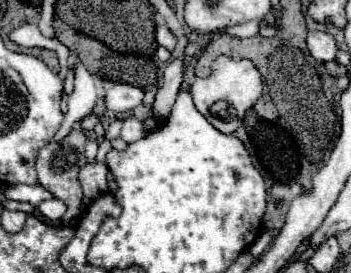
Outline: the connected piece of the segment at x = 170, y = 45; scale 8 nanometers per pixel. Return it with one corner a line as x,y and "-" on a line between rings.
166,25
156,29
156,41
158,41
158,45
166,47
168,51
174,51
174,47
176,47
176,37
170,33
170,29

